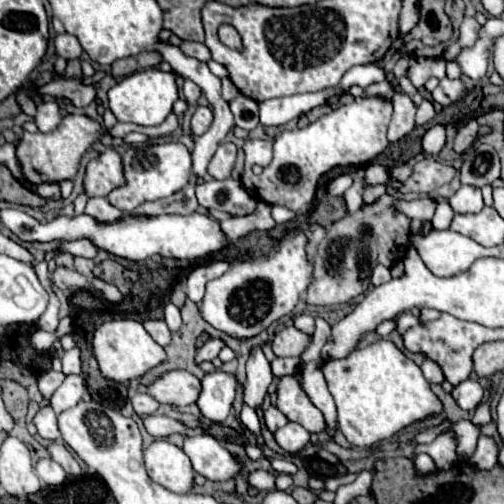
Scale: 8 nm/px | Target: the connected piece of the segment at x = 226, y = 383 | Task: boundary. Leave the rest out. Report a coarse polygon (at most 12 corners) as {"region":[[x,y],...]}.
{"region":[[230,373],[200,379],[196,405],[204,417],[222,423],[236,395]]}

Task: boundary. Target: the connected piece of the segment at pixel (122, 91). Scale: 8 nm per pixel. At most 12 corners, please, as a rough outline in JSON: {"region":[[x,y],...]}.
{"region":[[136,71],[108,91],[118,121],[160,125],[178,99],[172,73]]}

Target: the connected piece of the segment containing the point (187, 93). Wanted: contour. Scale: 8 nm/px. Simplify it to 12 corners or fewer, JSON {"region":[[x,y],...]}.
{"region":[[184,81],[182,91],[190,105],[196,105],[200,93],[194,81]]}

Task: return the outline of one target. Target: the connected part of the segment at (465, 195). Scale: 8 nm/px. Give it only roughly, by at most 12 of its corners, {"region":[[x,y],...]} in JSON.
{"region":[[462,185],[450,199],[454,213],[478,213],[484,207],[478,187]]}

